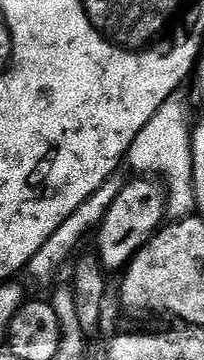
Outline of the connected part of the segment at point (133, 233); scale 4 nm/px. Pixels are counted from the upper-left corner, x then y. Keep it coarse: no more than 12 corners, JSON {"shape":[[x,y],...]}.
{"shape":[[129,181],[96,228],[102,267],[120,272],[167,219],[167,191]]}

